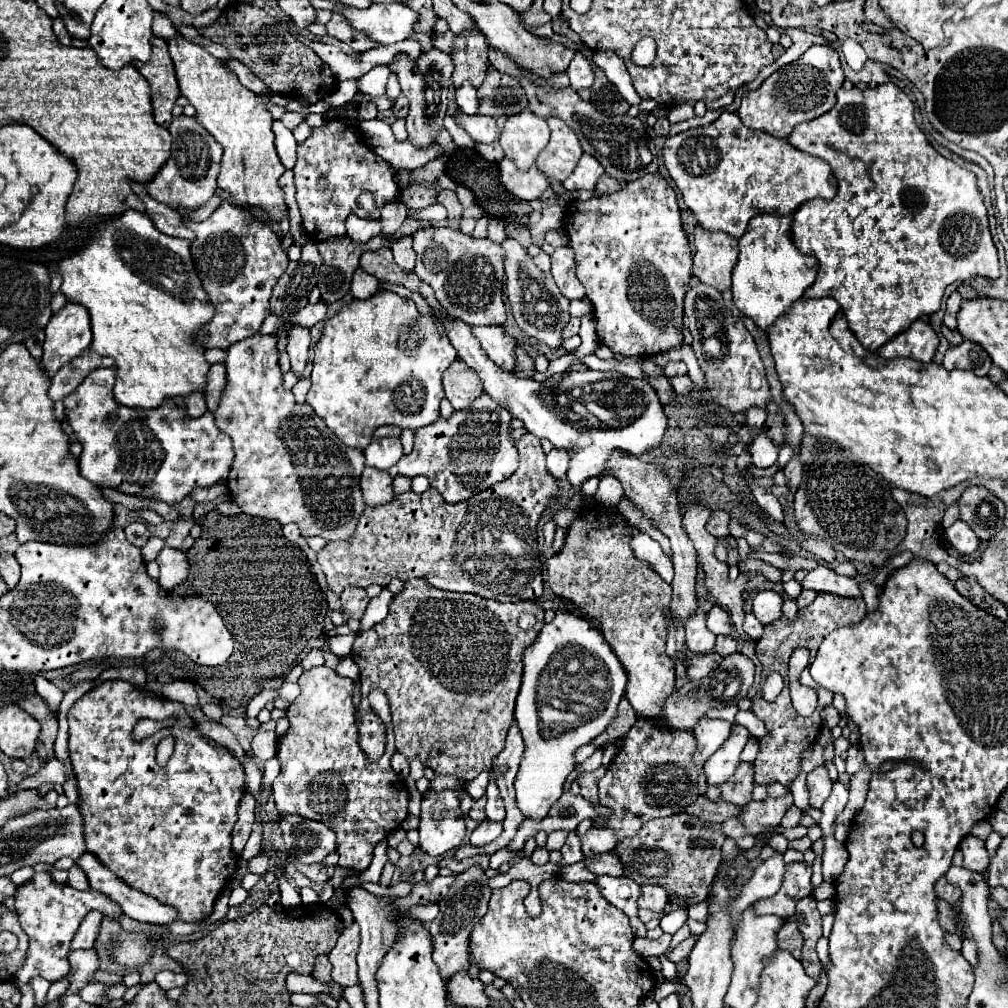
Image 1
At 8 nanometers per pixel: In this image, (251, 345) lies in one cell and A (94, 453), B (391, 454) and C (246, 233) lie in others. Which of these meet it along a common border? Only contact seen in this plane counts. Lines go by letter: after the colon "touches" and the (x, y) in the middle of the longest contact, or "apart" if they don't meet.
A: touches (231, 443)
B: touches (363, 457)
C: touches (241, 340)

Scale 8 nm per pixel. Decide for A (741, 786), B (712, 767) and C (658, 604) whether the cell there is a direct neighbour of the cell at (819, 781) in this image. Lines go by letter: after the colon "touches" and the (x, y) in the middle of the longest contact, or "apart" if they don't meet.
A: apart
B: apart
C: apart

